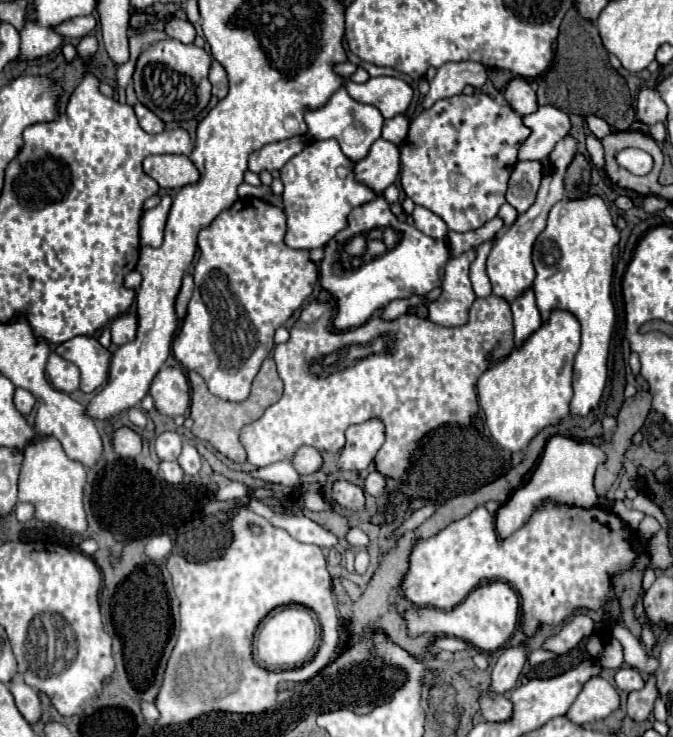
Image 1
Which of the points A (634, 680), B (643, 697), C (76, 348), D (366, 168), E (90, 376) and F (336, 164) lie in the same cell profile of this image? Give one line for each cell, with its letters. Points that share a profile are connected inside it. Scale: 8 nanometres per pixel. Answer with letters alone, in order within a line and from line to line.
A
B
C E
D
F

